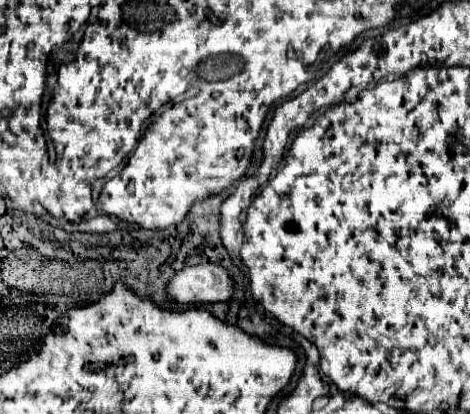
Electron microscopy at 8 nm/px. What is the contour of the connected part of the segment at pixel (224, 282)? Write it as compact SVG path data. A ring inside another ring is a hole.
M198 264L186 266L180 270L168 290L176 302L182 304L212 304L212 302L226 302L232 298L236 282L232 274L220 264Z

